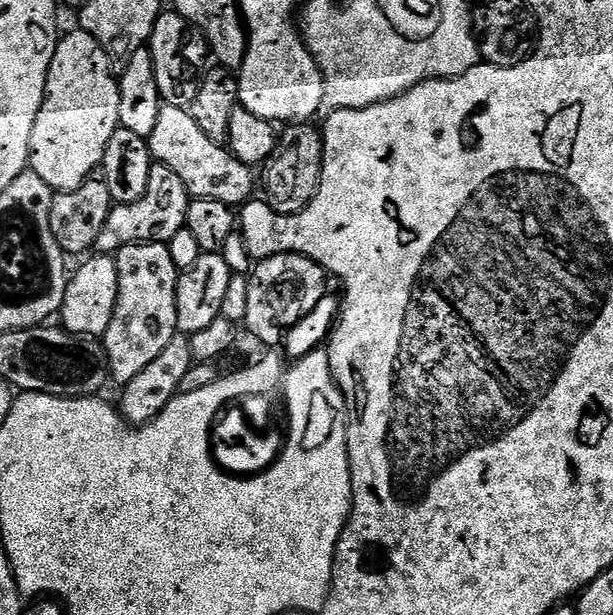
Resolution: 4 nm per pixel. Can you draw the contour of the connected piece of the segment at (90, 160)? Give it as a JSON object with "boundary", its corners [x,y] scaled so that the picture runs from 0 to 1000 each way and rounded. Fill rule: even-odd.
{"boundary":[[[127,46],[117,49],[117,55],[104,54],[98,60],[86,98],[80,104],[77,135],[73,137],[73,156],[67,169],[67,182],[60,182],[60,195],[54,202],[54,221],[51,223],[51,260],[47,275],[60,286],[67,286],[67,293],[73,293],[73,299],[80,299],[85,311],[90,312],[132,306],[132,299],[139,299],[142,291],[150,288],[166,272],[171,241],[178,241],[178,228],[184,228],[184,215],[196,210],[194,135],[191,132],[189,115],[181,115],[181,107],[184,109],[183,96],[176,94],[175,86],[165,78],[165,72],[158,72],[158,65],[152,65],[152,59],[145,59],[137,49]]]}

